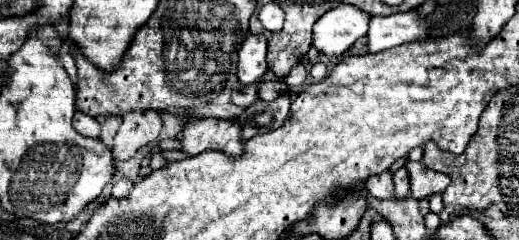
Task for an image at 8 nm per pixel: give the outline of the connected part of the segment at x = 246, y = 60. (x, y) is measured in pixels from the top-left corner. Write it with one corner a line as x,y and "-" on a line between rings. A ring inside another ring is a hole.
249,35
239,51
237,77
241,85
249,85
261,79
261,75
267,71
265,55
267,55
267,39
263,35

